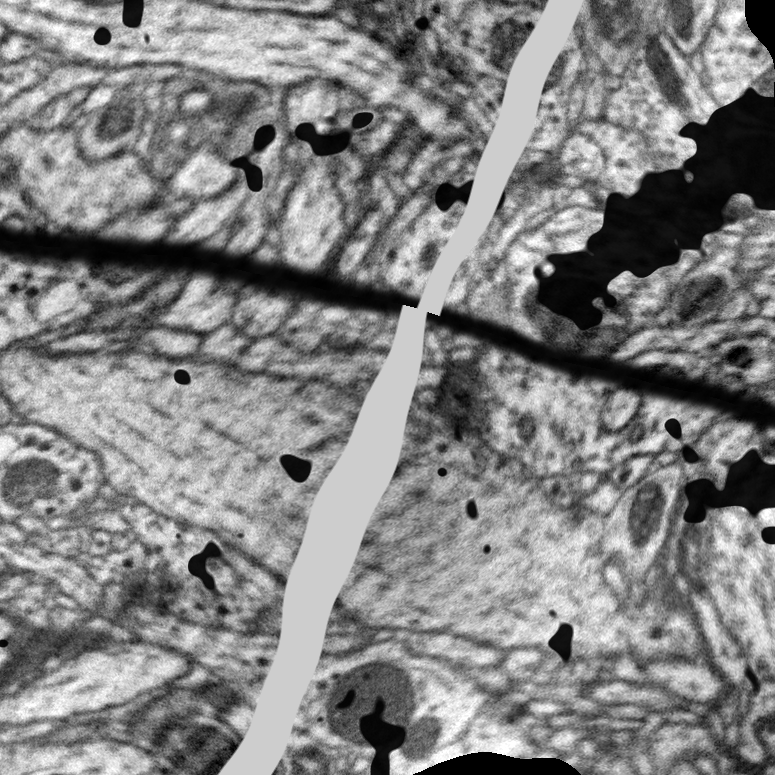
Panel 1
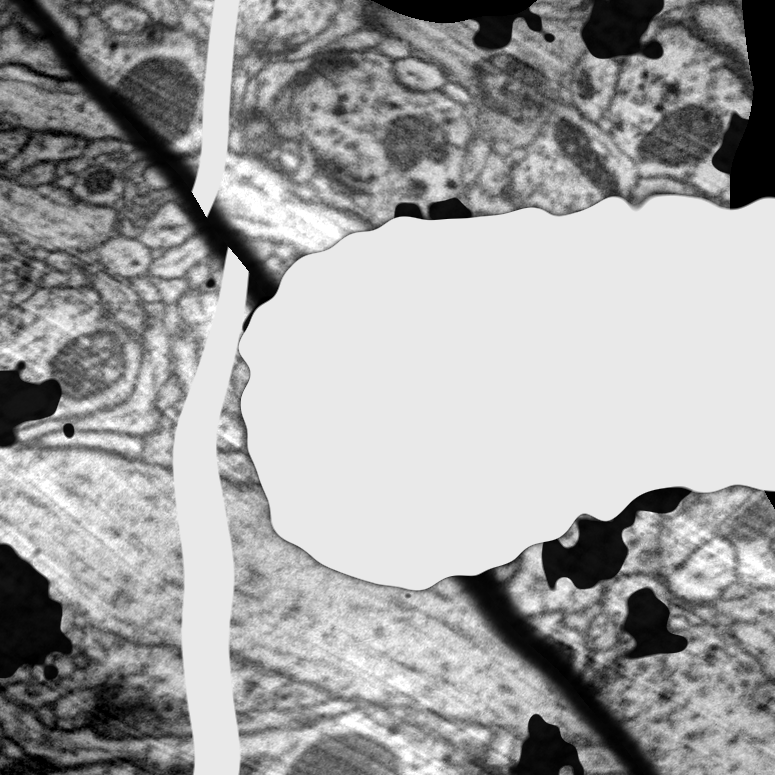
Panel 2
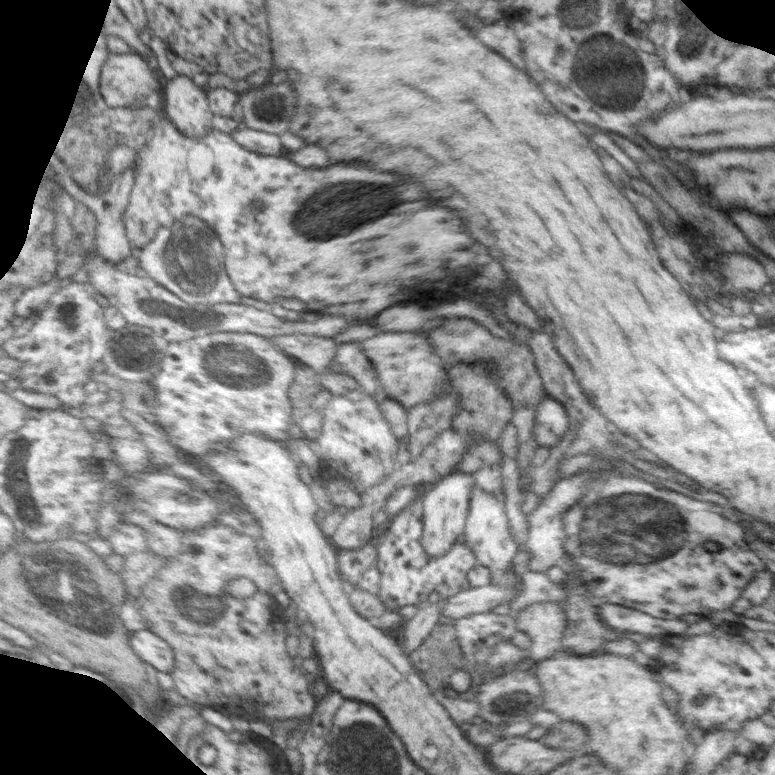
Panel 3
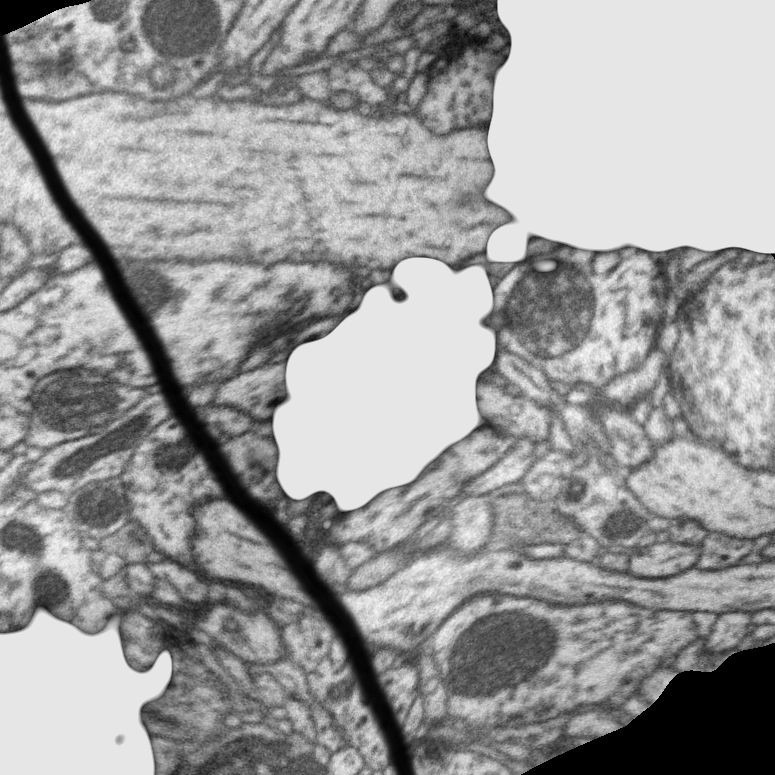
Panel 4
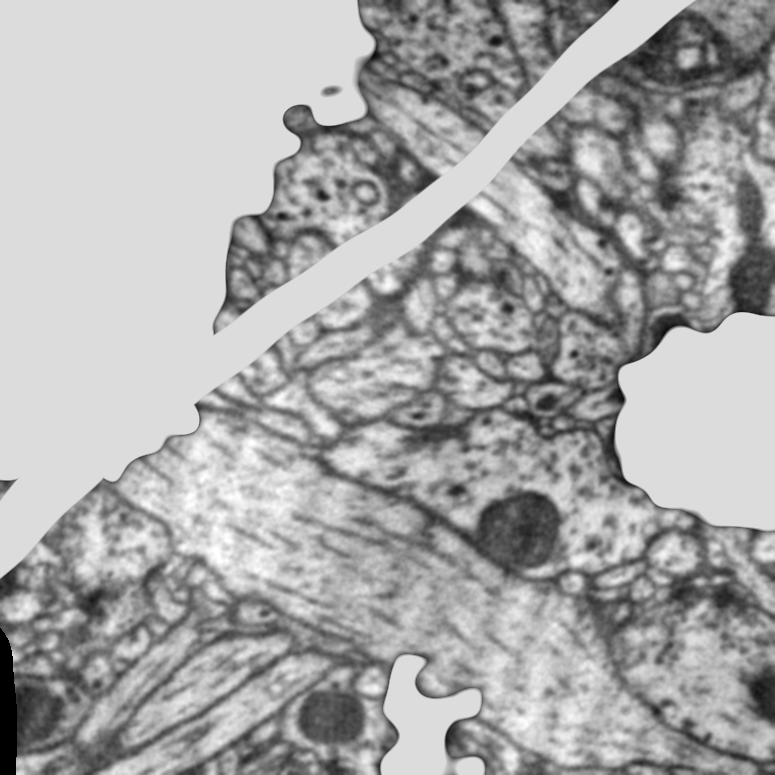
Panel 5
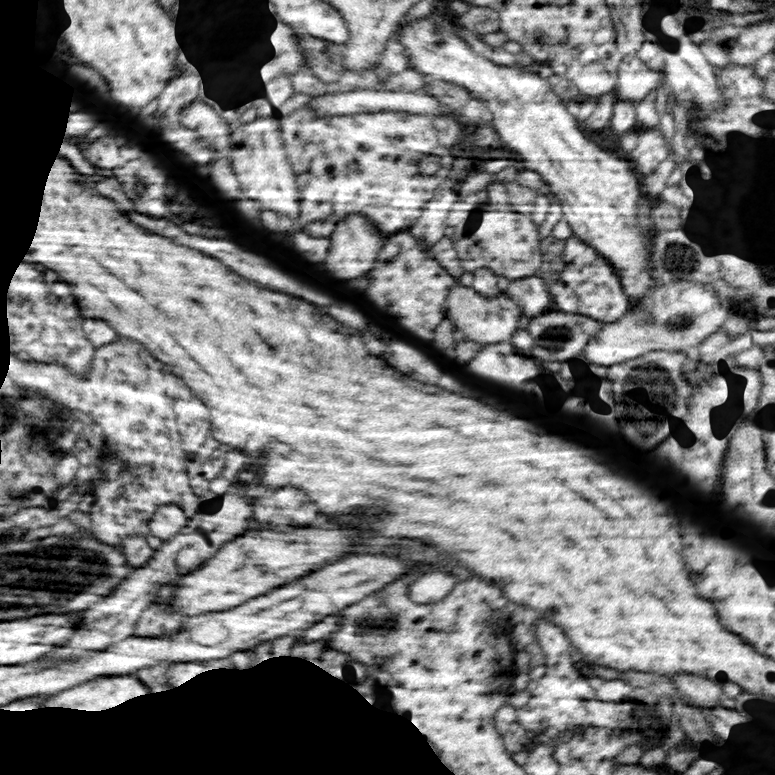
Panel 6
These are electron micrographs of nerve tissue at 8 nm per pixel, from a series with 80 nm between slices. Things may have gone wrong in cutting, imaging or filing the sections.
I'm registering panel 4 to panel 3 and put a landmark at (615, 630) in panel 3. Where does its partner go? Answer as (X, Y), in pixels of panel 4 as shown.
(628, 403)

